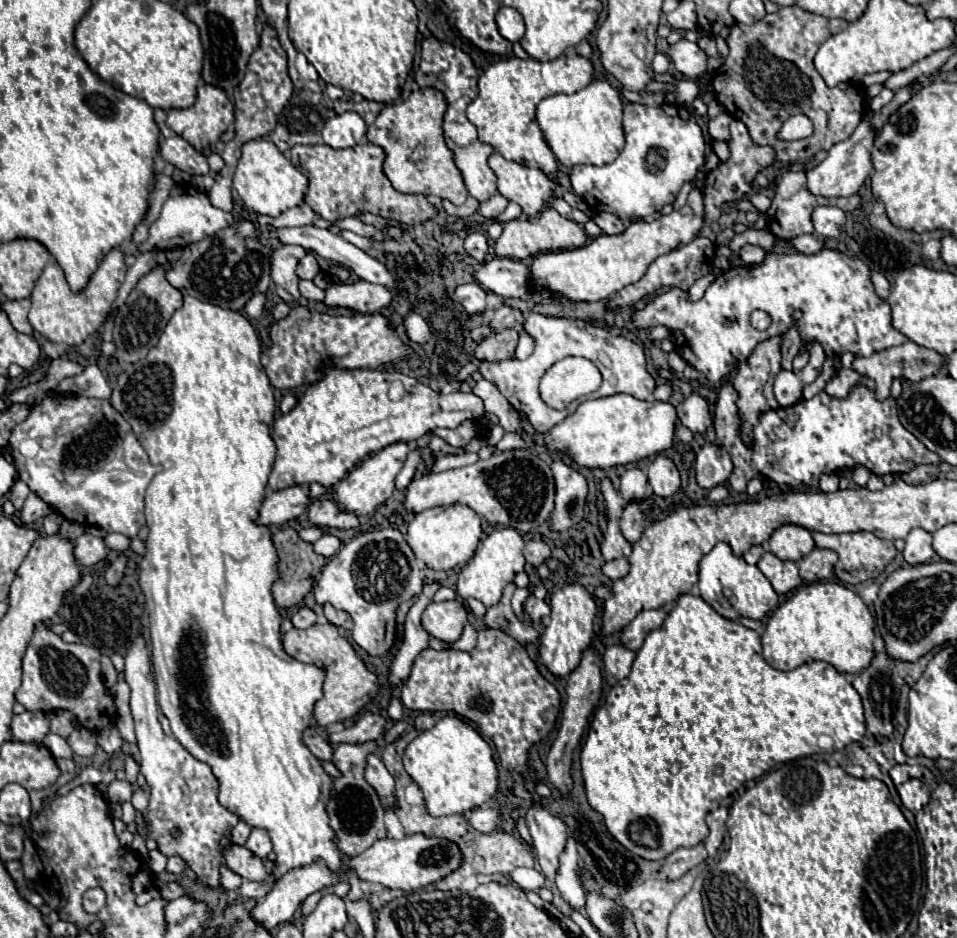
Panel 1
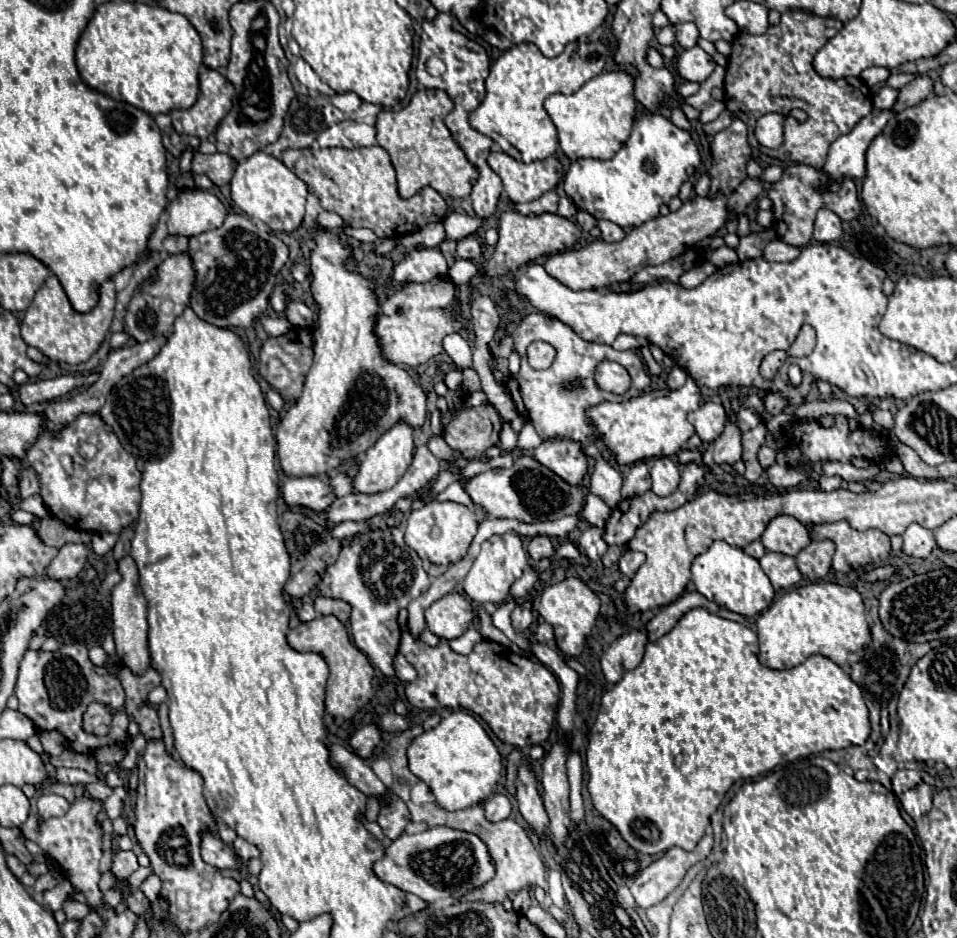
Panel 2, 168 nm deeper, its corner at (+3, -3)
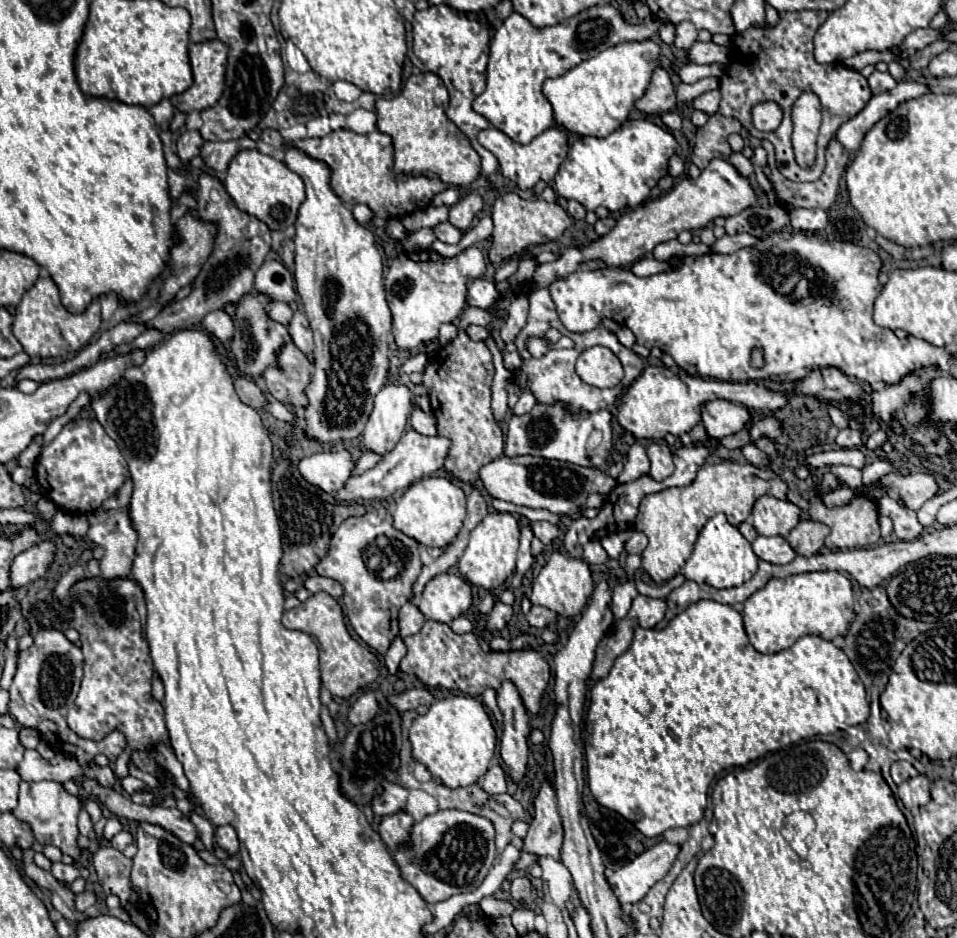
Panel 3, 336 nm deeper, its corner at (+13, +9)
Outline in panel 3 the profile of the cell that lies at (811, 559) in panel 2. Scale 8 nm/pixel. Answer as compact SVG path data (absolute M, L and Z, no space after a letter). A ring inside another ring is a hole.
M802 520L788 536L788 544L800 556L814 556L824 546L824 538L830 534L830 528L822 522Z

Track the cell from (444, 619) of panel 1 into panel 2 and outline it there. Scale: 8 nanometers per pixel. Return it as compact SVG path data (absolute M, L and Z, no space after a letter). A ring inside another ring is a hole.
M450 592L426 610L426 626L438 638L458 638L474 618L472 604L458 592Z

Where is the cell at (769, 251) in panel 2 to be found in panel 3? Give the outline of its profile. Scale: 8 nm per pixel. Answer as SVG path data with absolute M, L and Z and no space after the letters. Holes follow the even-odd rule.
M734 234L734 236L724 236L720 240L716 240L712 244L712 252L716 254L732 254L736 250L742 250L742 248L752 248L760 242L760 238L752 236L752 234Z

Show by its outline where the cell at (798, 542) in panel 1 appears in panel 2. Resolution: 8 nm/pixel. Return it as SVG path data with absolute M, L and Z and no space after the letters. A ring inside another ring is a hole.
M786 514L772 518L762 534L762 544L766 550L788 556L796 556L804 546L808 546L808 542L808 528Z

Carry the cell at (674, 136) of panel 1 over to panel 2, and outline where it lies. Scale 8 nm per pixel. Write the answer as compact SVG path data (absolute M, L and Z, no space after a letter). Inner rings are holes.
M646 112L634 122L630 138L612 160L580 158L572 162L564 176L564 190L576 208L590 212L594 218L634 228L656 218L660 206L678 196L682 182L694 174L698 164L700 154L690 134L662 114Z

